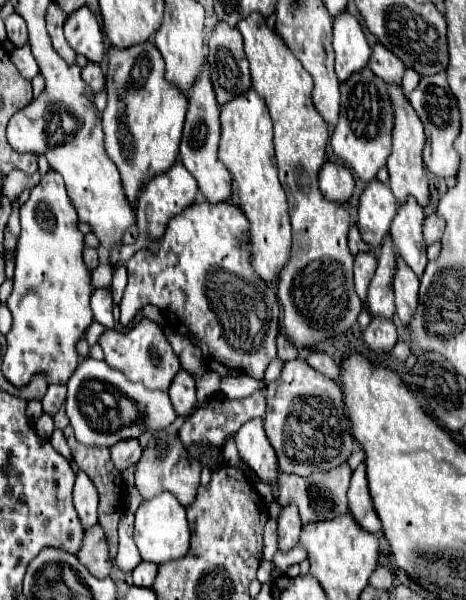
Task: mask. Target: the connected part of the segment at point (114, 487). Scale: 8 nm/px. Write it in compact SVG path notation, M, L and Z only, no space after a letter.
M69 426L63 430L63 434L67 438L67 444L73 452L73 460L77 462L79 470L83 470L91 478L91 482L95 484L95 488L99 492L99 526L105 532L105 538L107 538L107 544L109 544L109 554L111 554L111 560L113 560L117 556L117 524L119 524L121 516L125 514L125 486L123 486L121 474L115 470L107 448L95 448L95 446L79 444Z

